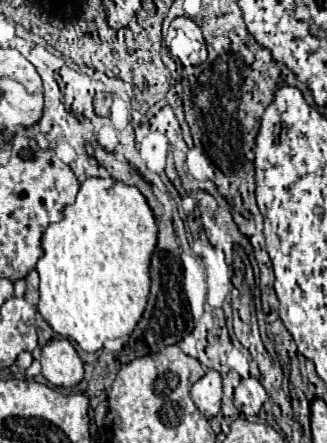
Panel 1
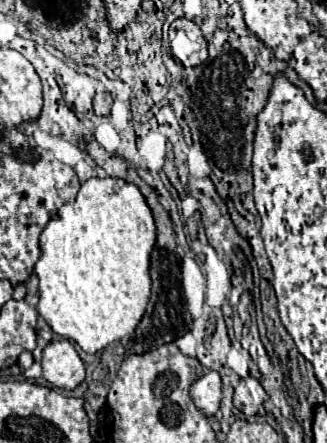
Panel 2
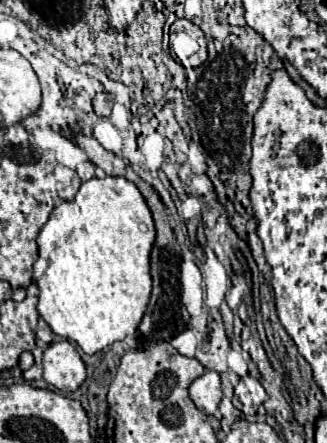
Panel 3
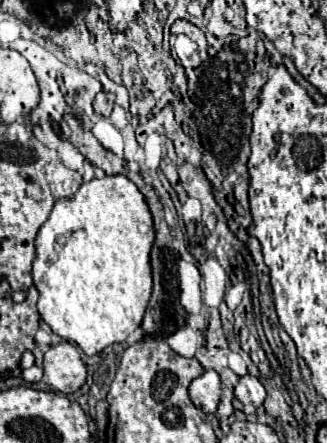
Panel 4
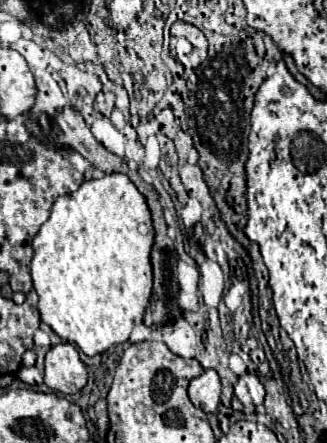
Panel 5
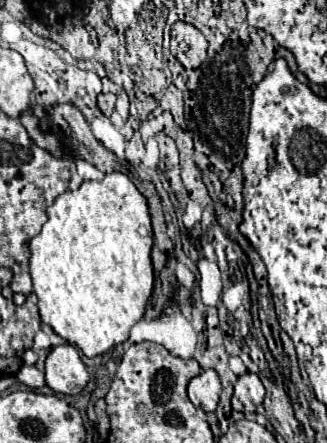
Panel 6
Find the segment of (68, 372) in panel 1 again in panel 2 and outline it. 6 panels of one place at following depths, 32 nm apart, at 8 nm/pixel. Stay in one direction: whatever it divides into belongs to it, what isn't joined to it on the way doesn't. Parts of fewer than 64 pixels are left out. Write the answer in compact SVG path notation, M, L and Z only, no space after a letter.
M68 340L50 342L42 352L42 376L56 388L74 390L86 376L84 362Z

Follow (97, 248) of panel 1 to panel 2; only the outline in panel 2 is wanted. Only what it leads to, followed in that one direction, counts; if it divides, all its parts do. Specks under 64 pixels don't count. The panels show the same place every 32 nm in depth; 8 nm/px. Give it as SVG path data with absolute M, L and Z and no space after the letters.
M110 176L86 180L76 200L64 204L58 210L58 220L48 222L40 234L42 256L34 266L40 278L40 316L56 334L74 340L88 354L96 354L110 342L134 334L150 298L150 254L154 244L152 210L134 184Z

